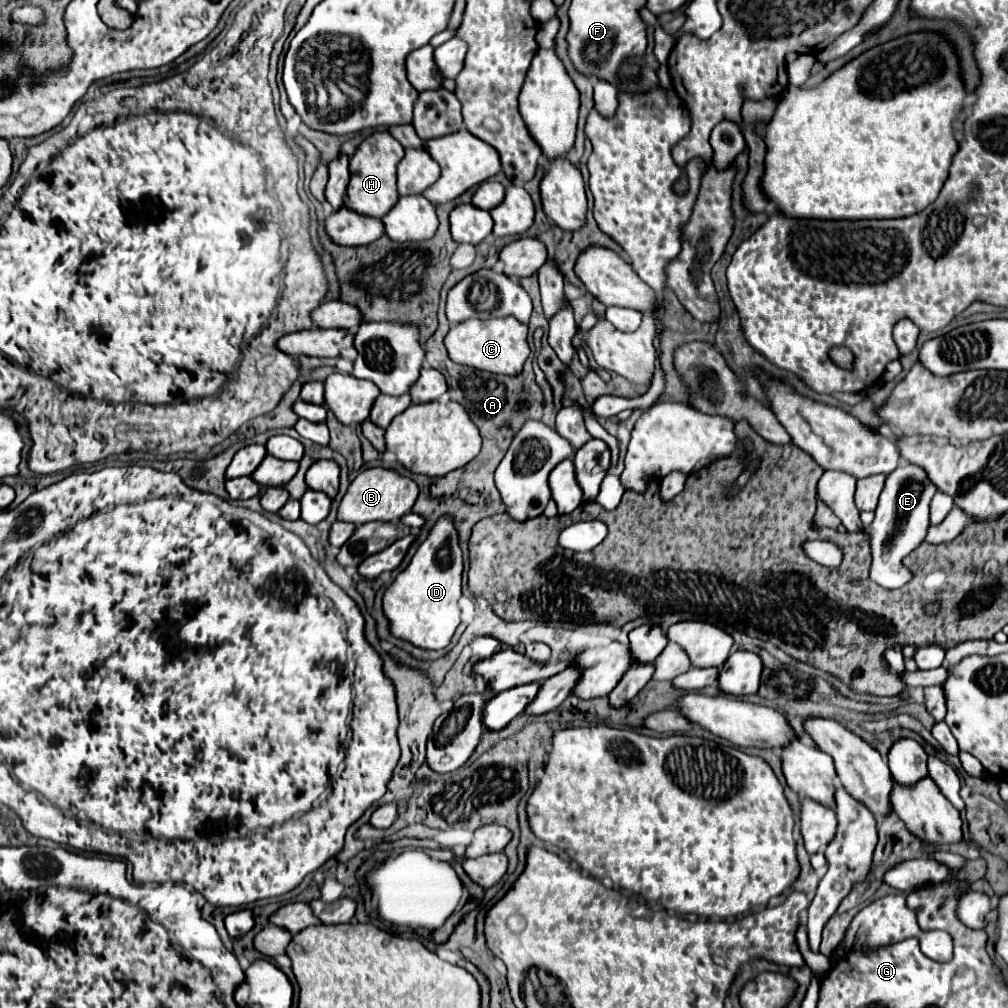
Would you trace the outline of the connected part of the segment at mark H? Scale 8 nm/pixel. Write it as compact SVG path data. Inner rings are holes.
M387 131L381 133L373 133L369 135L355 151L355 155L351 157L351 181L347 185L347 195L345 195L345 207L353 209L359 215L367 215L367 217L375 217L375 219L383 219L389 209L397 203L399 195L395 189L395 167L401 161L405 149L399 141L395 141L395 137Z

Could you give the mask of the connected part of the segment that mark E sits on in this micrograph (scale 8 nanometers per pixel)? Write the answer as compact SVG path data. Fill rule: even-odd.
M903 463L893 473L889 473L885 489L879 497L879 505L875 509L875 519L869 527L865 527L873 553L871 579L881 587L899 589L913 579L913 573L901 561L925 541L929 529L929 503L935 493L937 487L929 481L929 477L925 477L925 471L917 465Z

